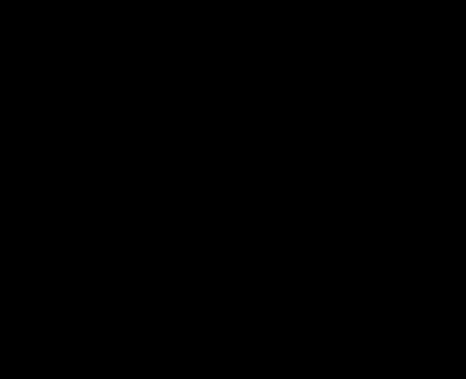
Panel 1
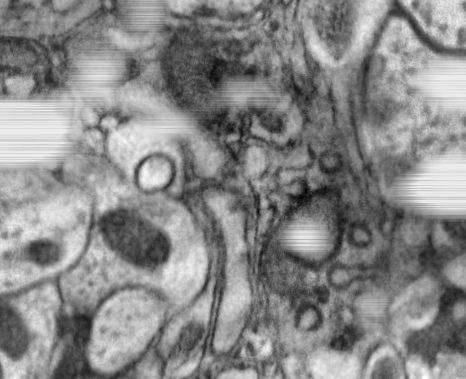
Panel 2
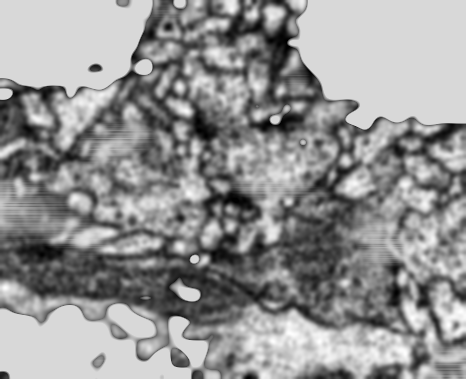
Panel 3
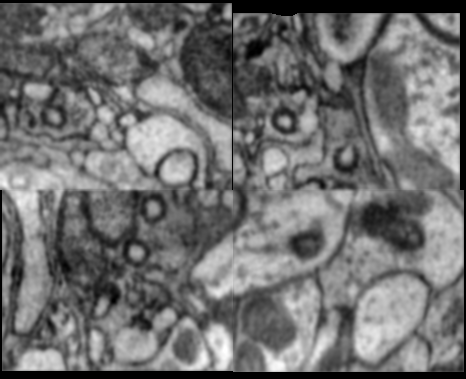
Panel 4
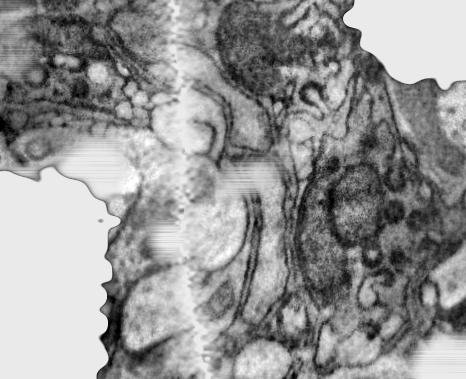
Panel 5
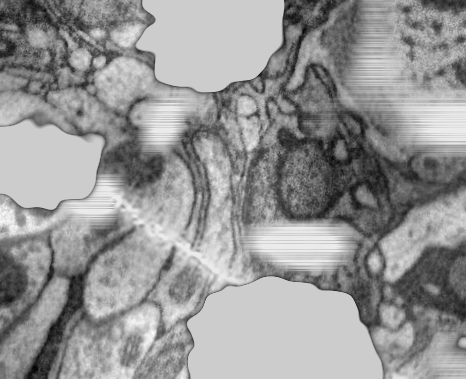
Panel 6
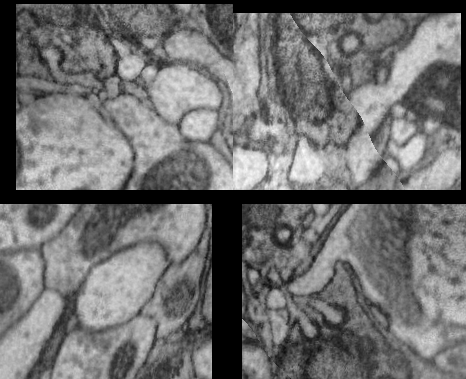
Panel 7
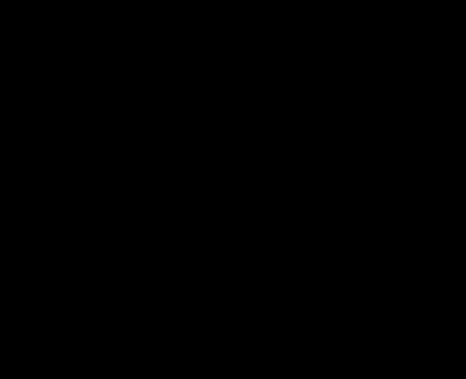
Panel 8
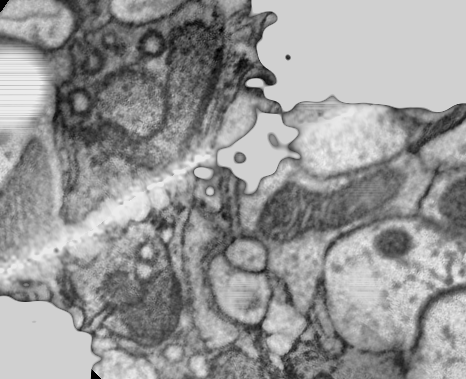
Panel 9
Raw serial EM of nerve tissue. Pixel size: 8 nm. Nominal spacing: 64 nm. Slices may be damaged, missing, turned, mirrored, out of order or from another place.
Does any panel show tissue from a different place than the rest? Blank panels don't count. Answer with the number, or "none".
3

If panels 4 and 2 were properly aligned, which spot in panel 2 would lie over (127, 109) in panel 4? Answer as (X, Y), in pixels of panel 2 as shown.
(110, 109)

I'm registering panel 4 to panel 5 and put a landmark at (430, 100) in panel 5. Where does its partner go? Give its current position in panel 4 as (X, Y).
(403, 114)

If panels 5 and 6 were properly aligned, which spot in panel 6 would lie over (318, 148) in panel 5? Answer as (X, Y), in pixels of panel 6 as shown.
(262, 124)

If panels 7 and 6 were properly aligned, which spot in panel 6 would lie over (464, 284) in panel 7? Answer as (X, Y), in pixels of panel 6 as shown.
(438, 87)

